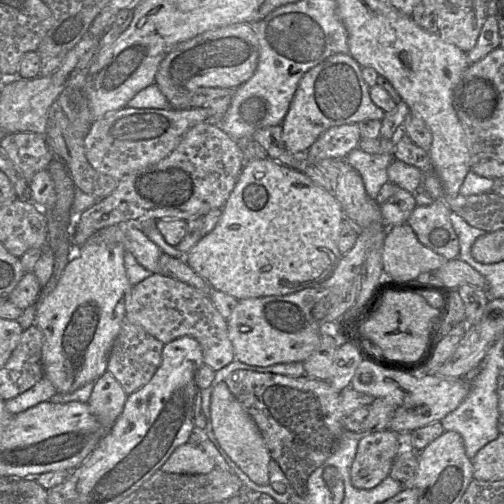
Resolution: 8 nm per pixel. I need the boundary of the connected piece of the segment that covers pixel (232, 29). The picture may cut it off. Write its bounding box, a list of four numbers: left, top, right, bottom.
[155,23,259,110]

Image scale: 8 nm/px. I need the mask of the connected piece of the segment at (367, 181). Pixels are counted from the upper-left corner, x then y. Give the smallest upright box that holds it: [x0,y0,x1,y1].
[345,147,394,199]

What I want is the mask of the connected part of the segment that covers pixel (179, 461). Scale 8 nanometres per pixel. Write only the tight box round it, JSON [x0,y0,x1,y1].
[160,442,214,474]

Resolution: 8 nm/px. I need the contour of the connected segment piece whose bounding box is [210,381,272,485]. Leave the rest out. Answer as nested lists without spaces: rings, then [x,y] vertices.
[[[225,381],[218,383],[211,394],[210,415],[214,435],[233,462],[256,484],[265,485],[269,479],[271,458],[254,420],[229,390]]]

